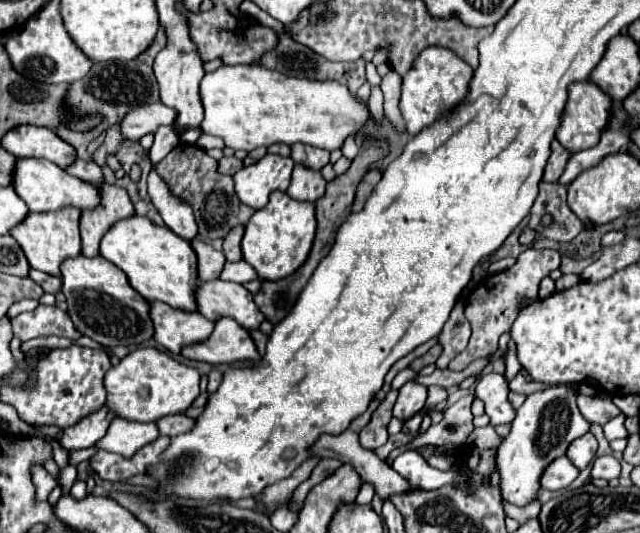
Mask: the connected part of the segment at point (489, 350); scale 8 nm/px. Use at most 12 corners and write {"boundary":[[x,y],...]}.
{"boundary":[[527,248],[513,268],[481,280],[465,316],[469,346],[449,370],[495,354],[523,298],[557,270],[557,250]]}

